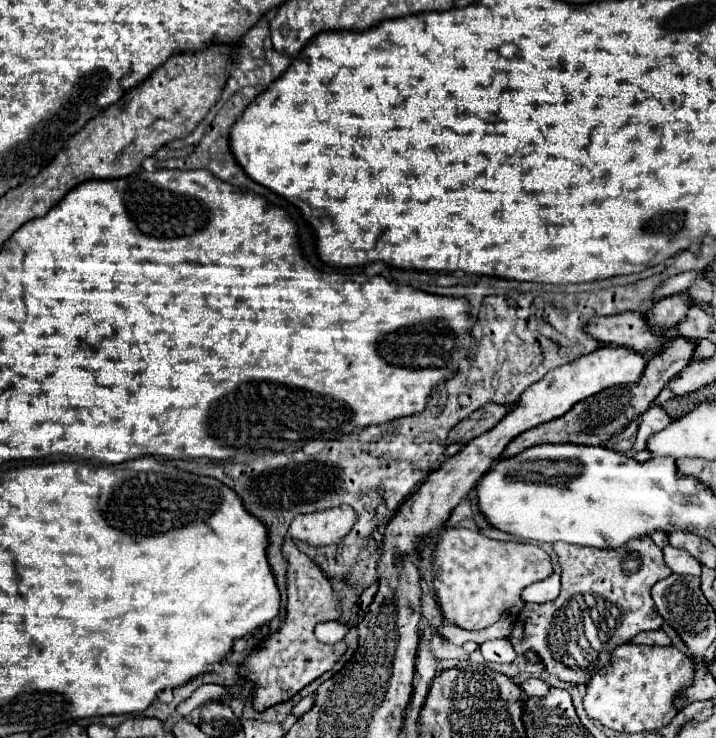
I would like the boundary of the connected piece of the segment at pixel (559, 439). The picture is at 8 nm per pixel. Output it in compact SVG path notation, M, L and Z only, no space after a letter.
M676 337L670 341L670 351L662 351L662 355L654 355L650 359L650 367L646 367L646 375L642 375L642 383L636 383L636 387L612 387L610 391L602 391L598 395L592 395L590 399L584 399L576 403L566 415L542 423L534 429L528 429L520 433L516 439L512 439L498 461L510 459L518 453L522 453L526 447L534 445L546 445L546 443L574 443L574 445L606 445L616 433L620 433L630 421L634 421L638 415L642 415L654 399L660 395L660 391L668 385L668 381L678 375L692 359L694 343L690 343L686 337Z

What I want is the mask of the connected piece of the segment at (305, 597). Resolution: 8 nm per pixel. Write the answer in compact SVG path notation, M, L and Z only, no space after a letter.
M286 539L284 543L284 555L290 561L288 567L288 605L286 605L286 619L280 625L276 633L264 639L260 649L254 649L248 659L244 661L242 675L254 683L254 707L258 711L288 701L294 697L302 687L318 679L322 673L332 669L332 665L340 659L340 655L346 651L346 643L334 643L326 645L320 643L314 637L316 623L322 621L334 621L340 617L338 601L332 593L332 585L328 577L322 573L322 569L310 561L304 553L300 553L292 539Z

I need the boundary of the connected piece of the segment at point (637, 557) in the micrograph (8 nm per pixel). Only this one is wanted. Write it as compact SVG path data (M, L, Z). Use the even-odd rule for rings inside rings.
M650 537L610 551L568 543L556 543L554 547L562 567L562 591L550 603L526 603L522 615L514 621L510 641L518 655L534 649L548 673L560 681L588 685L592 675L610 661L614 647L630 643L642 631L664 625L650 591L654 583L666 579L668 567L664 565L662 549ZM608 601L612 611L608 611ZM584 631L590 633L584 635Z

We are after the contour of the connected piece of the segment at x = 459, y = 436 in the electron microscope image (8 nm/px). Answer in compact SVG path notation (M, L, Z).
M486 403L484 407L480 407L478 411L474 411L472 415L468 415L466 419L462 419L448 437L448 443L466 443L476 439L478 435L490 431L492 427L496 427L506 413L510 413L512 407L510 405L498 405L498 403Z

